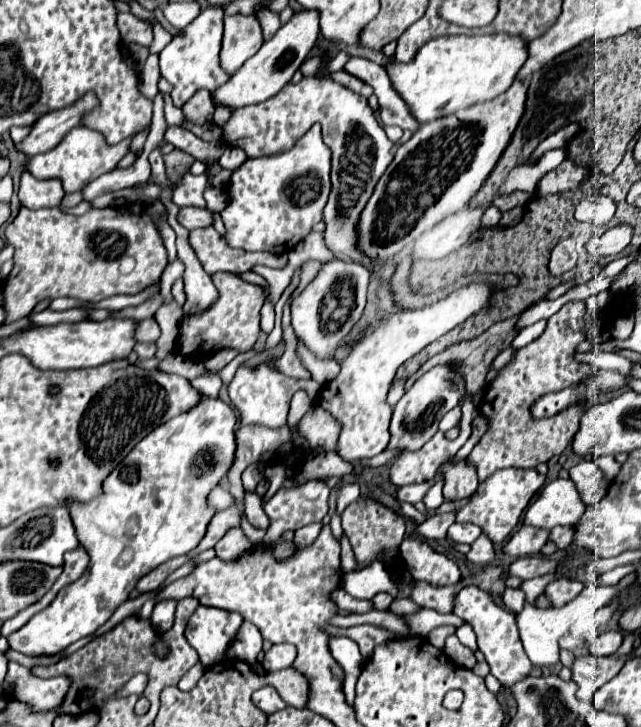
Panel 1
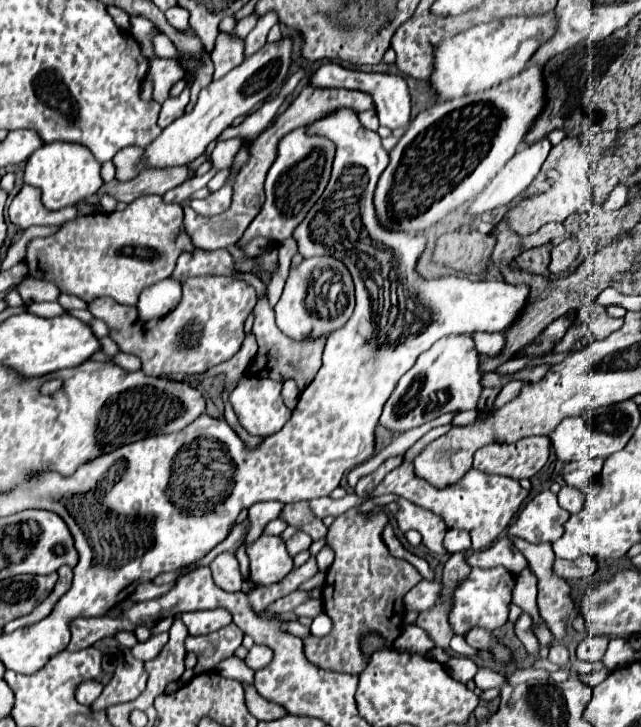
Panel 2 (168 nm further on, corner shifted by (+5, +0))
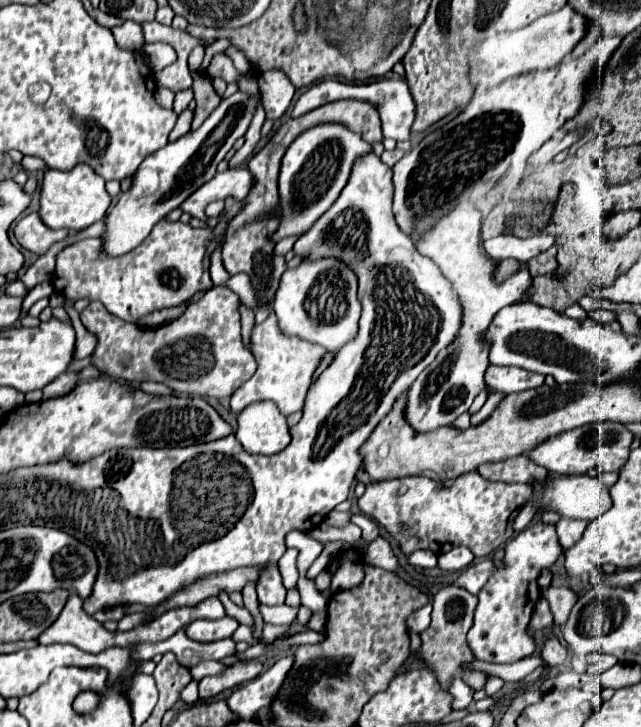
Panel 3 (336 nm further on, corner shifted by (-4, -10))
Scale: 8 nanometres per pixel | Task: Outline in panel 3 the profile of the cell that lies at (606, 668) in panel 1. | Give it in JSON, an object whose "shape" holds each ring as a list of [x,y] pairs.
{"shape":[[[551,637],[543,643],[541,657],[549,667],[561,667],[567,661],[567,649],[561,645],[561,641],[557,637]]]}

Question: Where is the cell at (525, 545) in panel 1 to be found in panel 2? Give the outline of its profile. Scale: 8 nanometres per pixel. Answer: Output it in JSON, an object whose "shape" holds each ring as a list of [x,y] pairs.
{"shape":[[[504,535],[500,537],[494,545],[490,545],[488,549],[484,551],[474,551],[470,557],[468,557],[468,565],[472,567],[506,567],[510,573],[518,575],[526,565],[526,557],[514,547],[512,543],[512,537],[510,535]]]}

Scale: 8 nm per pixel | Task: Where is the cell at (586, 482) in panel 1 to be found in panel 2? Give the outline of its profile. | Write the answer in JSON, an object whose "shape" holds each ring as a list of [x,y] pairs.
{"shape":[[[564,485],[564,487],[560,489],[560,493],[558,493],[560,505],[562,505],[566,511],[570,511],[570,513],[576,513],[576,511],[582,509],[584,497],[586,497],[584,489],[576,489],[576,487],[570,487],[570,485]]]}

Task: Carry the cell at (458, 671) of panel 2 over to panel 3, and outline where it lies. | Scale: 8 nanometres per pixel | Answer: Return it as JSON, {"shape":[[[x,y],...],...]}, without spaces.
{"shape":[[[455,679],[455,681],[451,683],[449,693],[453,695],[451,709],[453,709],[453,711],[461,711],[461,709],[467,709],[467,707],[469,707],[469,703],[473,701],[473,693],[475,693],[475,691],[469,691],[469,685],[463,683],[461,679]]]}

